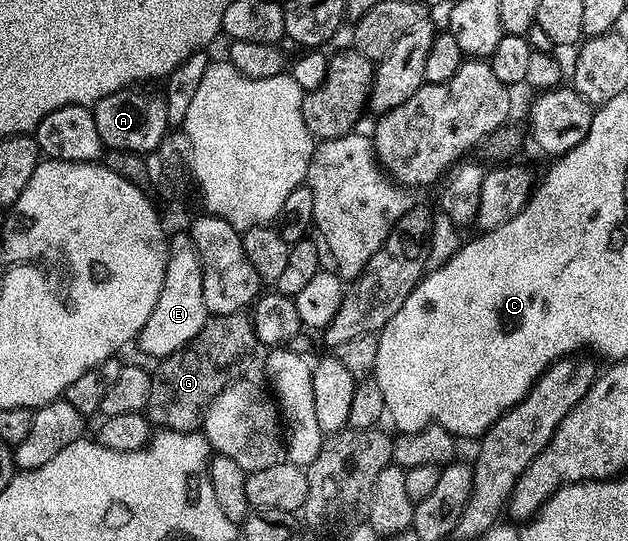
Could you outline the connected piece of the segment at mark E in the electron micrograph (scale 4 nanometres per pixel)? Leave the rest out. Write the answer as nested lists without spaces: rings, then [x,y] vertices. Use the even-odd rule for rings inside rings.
[[[188,233],[172,235],[169,238],[169,259],[167,260],[167,276],[163,276],[163,292],[159,292],[159,300],[155,300],[155,308],[151,308],[151,316],[147,316],[147,324],[138,332],[135,339],[136,345],[141,345],[141,350],[152,360],[160,360],[179,352],[205,326],[210,317],[207,304],[203,304],[203,268],[199,264],[199,252],[194,248]]]

